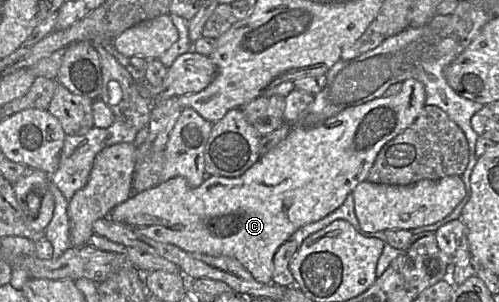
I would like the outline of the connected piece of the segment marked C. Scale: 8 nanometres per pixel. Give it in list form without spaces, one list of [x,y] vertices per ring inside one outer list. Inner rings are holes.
[[[407,79],[401,83],[402,88],[398,94],[391,97],[382,96],[372,101],[365,102],[362,105],[349,107],[318,125],[304,127],[292,124],[287,137],[273,149],[261,155],[260,158],[240,176],[207,176],[204,182],[196,188],[190,187],[185,178],[176,176],[142,192],[133,193],[133,195],[131,195],[126,201],[117,205],[109,213],[107,218],[114,222],[132,227],[149,239],[161,243],[176,245],[187,252],[207,254],[211,256],[233,257],[252,274],[256,281],[268,284],[272,281],[272,274],[274,269],[273,258],[277,249],[284,242],[289,240],[292,234],[299,228],[322,219],[340,207],[345,201],[346,197],[351,192],[353,192],[356,186],[367,179],[369,171],[373,166],[375,159],[382,147],[398,134],[407,129],[417,119],[423,108],[426,106],[426,93],[423,83],[415,79]]]

